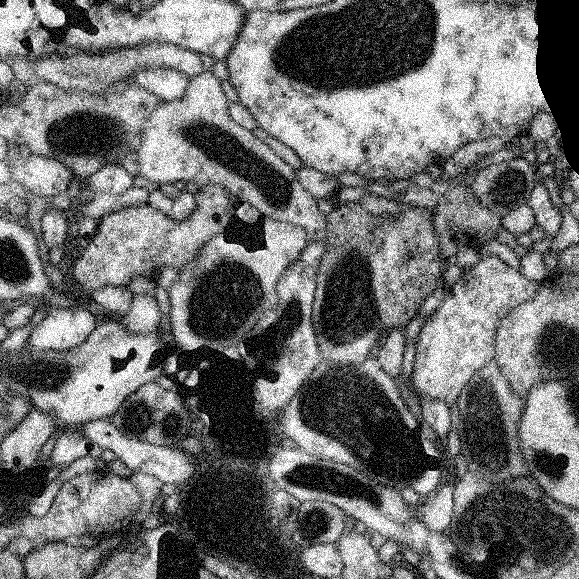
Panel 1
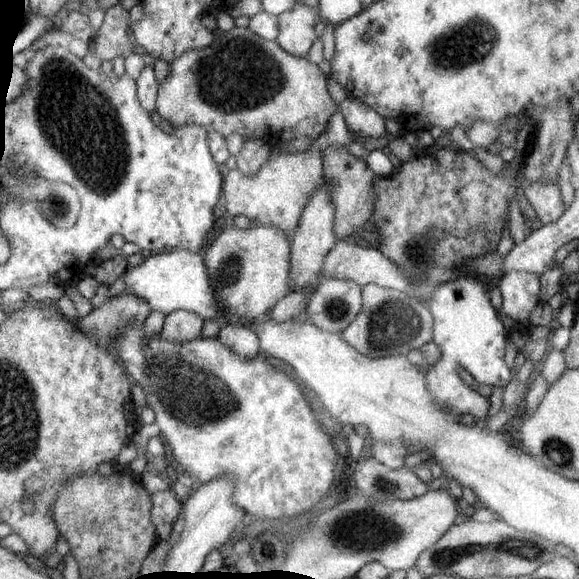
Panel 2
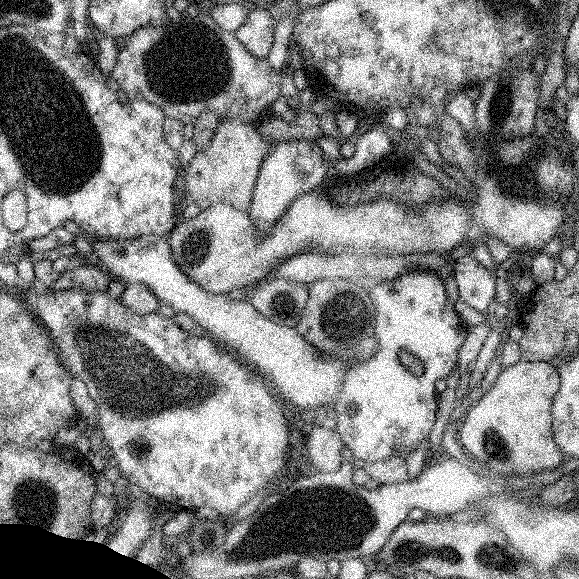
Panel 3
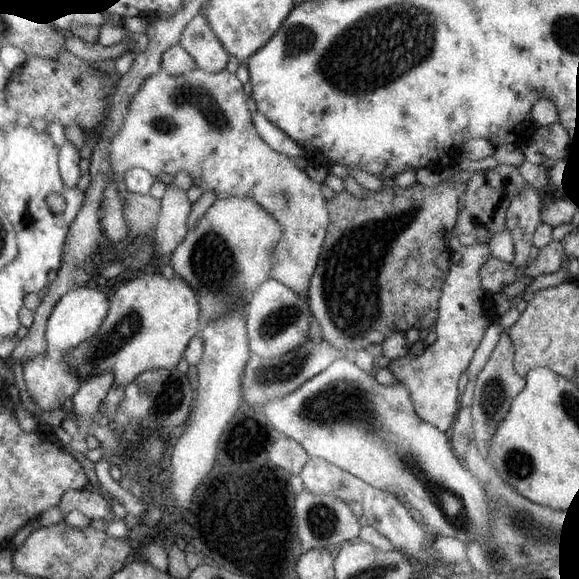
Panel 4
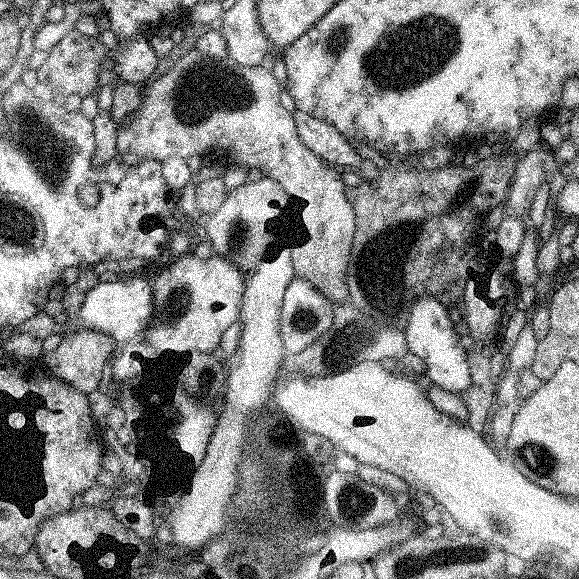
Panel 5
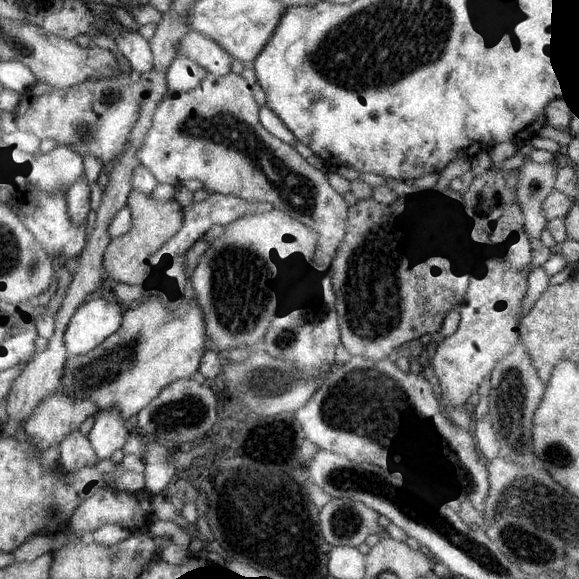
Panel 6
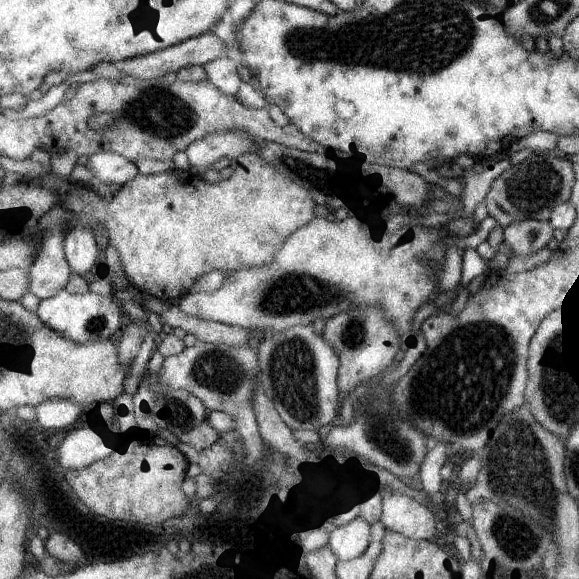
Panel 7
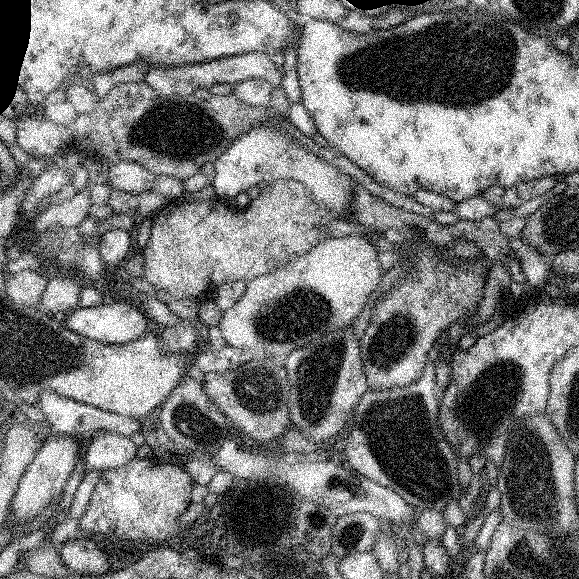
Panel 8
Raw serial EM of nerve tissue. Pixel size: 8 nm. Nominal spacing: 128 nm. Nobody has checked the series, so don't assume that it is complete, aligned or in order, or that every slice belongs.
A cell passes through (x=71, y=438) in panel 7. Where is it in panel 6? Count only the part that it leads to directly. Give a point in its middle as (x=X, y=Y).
(x=110, y=430)

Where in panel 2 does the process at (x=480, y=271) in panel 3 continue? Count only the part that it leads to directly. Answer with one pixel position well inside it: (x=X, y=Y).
(x=520, y=290)

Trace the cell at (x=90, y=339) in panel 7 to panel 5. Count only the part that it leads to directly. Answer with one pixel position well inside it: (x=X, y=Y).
(x=123, y=309)

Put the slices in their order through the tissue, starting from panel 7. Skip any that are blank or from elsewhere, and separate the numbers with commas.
7, 8, 1, 6, 4, 5, 2, 3

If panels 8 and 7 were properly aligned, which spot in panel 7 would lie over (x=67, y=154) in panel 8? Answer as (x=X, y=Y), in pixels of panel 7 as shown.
(x=34, y=146)

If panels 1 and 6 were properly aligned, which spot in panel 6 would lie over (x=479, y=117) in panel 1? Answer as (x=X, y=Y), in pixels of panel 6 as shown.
(x=499, y=113)

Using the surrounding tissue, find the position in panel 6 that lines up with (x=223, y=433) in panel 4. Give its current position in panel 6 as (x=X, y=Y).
(x=249, y=436)

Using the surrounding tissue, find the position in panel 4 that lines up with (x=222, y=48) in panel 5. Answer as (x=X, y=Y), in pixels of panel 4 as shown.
(x=189, y=55)

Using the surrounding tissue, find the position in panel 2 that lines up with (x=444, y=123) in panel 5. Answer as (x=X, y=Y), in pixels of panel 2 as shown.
(x=486, y=116)

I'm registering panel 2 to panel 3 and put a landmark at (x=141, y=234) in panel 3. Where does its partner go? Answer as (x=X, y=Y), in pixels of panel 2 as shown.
(x=188, y=245)

